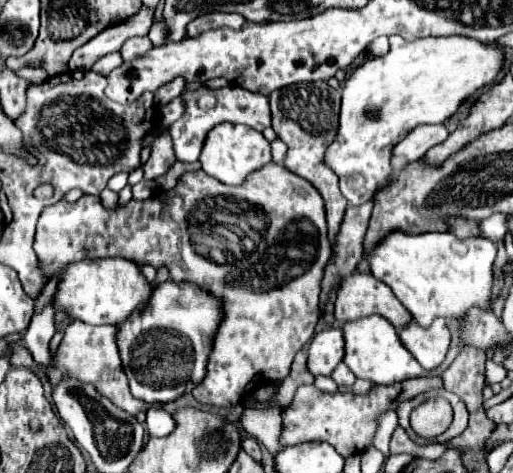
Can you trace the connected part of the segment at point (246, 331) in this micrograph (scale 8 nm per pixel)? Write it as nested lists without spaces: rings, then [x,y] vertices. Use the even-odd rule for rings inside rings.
[[[271,162],[263,170],[251,174],[251,182],[247,182],[247,186],[225,186],[221,182],[215,182],[215,178],[203,174],[203,170],[187,172],[181,176],[179,184],[173,190],[159,190],[141,202],[131,200],[127,206],[119,206],[115,216],[113,212],[103,210],[99,196],[83,196],[75,204],[61,200],[55,206],[43,210],[39,216],[35,252],[39,258],[43,258],[43,262],[51,262],[47,278],[71,262],[118,256],[129,258],[138,266],[161,268],[167,264],[175,282],[189,280],[211,290],[211,294],[219,294],[219,298],[223,298],[223,310],[227,310],[227,318],[223,318],[223,326],[219,326],[219,334],[215,334],[215,348],[207,364],[207,378],[195,386],[193,396],[201,404],[231,407],[257,390],[259,380],[283,380],[289,374],[295,354],[311,340],[317,320],[321,318],[319,294],[323,272],[331,256],[331,244],[327,238],[325,206],[321,194],[301,176]],[[221,224],[235,224],[235,228],[239,228],[239,224],[249,224],[249,228],[243,226],[245,234],[239,234],[241,238],[233,242],[233,236],[227,236],[233,228],[213,228]],[[199,232],[203,232],[201,238],[205,238],[203,250],[193,240],[193,236]],[[219,252],[225,258],[213,260],[211,256],[217,256]]]

